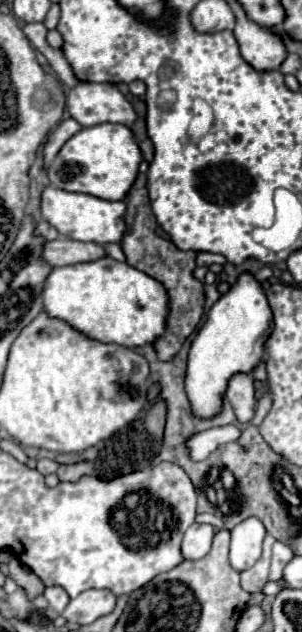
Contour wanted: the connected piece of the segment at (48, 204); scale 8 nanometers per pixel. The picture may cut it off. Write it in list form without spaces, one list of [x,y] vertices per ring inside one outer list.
[[[47,187],[41,197],[43,217],[63,235],[77,241],[93,241],[99,245],[119,243],[125,233],[125,203],[123,201],[105,201],[85,193],[71,193],[55,187]]]

